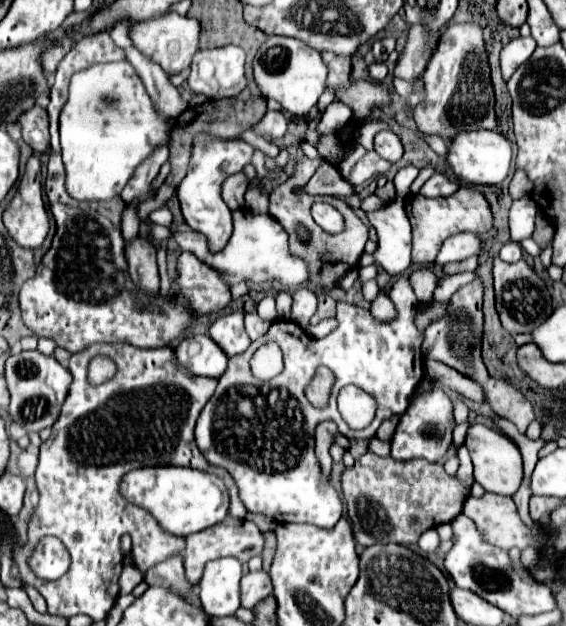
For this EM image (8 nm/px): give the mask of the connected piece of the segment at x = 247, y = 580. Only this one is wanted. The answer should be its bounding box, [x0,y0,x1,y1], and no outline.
[240,571,272,607]

